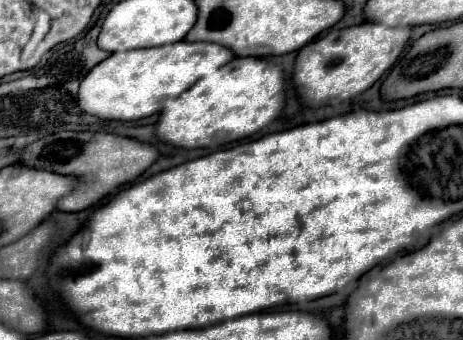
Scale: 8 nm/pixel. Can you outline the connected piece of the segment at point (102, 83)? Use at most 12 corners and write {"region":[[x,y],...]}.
{"region":[[207,42],[115,52],[77,102],[103,120],[159,112],[233,58]]}

